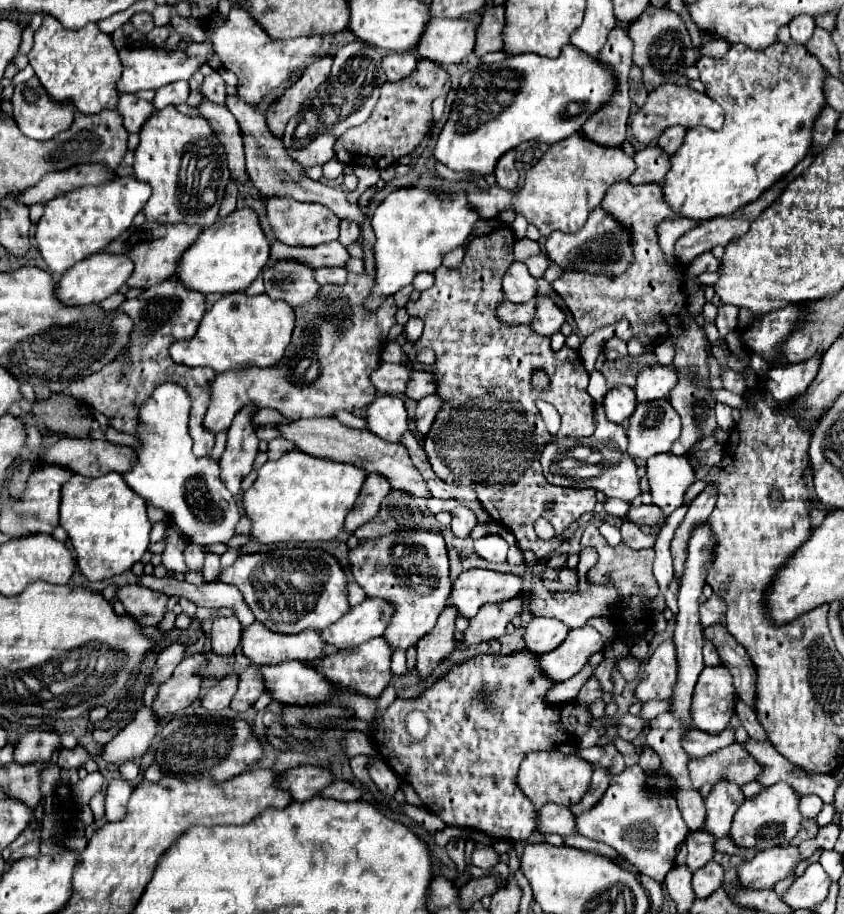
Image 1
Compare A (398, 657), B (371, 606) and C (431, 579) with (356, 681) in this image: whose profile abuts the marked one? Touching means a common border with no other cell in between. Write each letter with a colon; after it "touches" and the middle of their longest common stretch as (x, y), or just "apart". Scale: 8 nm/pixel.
A: touches (391, 662)
B: touches (360, 643)
C: touches (387, 642)

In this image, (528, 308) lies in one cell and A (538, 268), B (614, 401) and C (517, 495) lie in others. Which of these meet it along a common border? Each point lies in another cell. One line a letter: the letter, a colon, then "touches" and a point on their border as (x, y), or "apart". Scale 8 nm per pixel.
A: apart
B: apart
C: touches (504, 321)

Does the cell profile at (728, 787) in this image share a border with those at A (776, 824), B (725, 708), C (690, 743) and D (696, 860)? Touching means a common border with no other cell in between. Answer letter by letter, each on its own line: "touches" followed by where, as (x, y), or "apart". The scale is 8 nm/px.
A: touches (734, 815)
B: apart
C: apart
D: touches (710, 832)

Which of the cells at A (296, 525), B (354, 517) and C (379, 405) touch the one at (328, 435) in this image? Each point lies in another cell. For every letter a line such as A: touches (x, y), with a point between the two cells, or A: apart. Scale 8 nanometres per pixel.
A: touches (333, 459)
B: touches (384, 476)
C: touches (381, 437)

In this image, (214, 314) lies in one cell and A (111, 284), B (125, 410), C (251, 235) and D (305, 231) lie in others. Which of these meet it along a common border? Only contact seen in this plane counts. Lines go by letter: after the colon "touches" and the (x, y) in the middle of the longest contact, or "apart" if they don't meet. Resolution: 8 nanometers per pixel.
A: apart
B: touches (185, 339)
C: touches (234, 291)
D: apart

